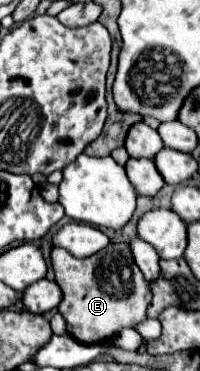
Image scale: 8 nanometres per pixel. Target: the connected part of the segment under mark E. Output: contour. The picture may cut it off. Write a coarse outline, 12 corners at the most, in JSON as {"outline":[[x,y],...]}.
{"outline":[[126,243],[52,247],[58,313],[82,343],[146,319],[150,283]]}

